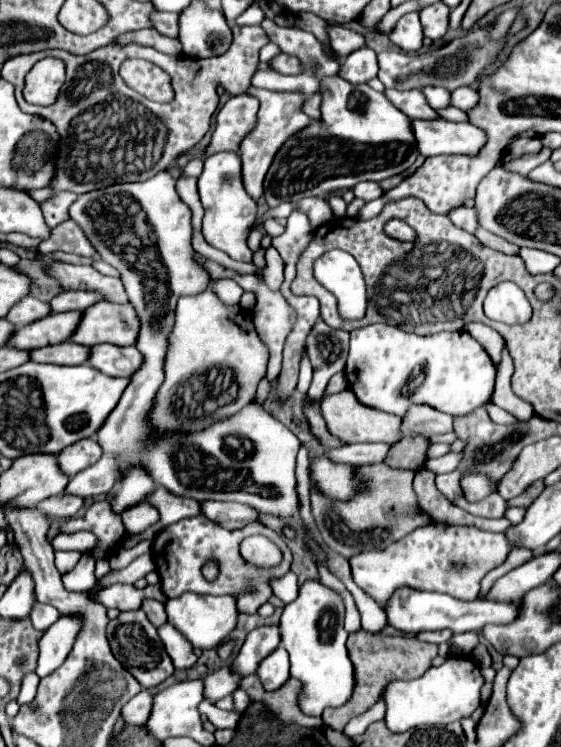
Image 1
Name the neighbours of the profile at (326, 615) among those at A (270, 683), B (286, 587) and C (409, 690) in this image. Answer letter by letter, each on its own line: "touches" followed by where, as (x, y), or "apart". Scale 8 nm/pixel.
A: touches (288, 657)
B: touches (295, 597)
C: apart

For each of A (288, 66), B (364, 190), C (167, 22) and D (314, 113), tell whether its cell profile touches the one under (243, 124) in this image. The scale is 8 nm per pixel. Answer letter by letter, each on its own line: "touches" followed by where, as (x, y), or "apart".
A: apart
B: apart
C: apart
D: apart

